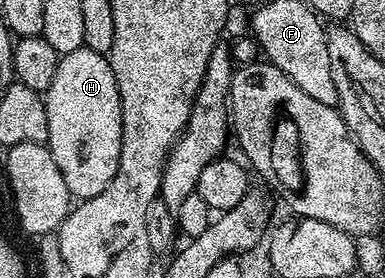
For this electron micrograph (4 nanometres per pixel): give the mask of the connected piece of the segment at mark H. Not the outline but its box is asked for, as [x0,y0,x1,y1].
[43,46,123,201]

